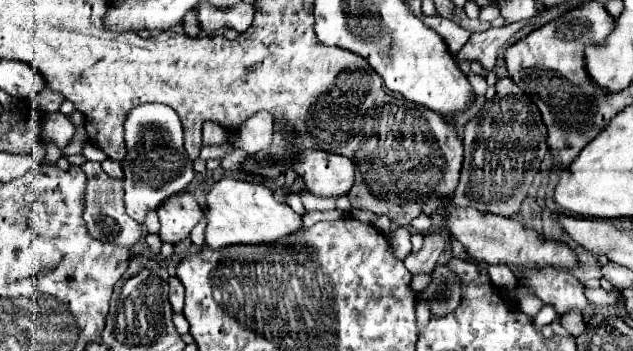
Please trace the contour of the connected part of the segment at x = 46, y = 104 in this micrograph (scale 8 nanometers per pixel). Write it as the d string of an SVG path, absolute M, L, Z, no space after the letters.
M44 88L44 90L36 96L36 102L40 104L40 108L42 108L44 112L58 112L62 100L64 100L64 96L62 96L60 92L50 90L50 88Z

